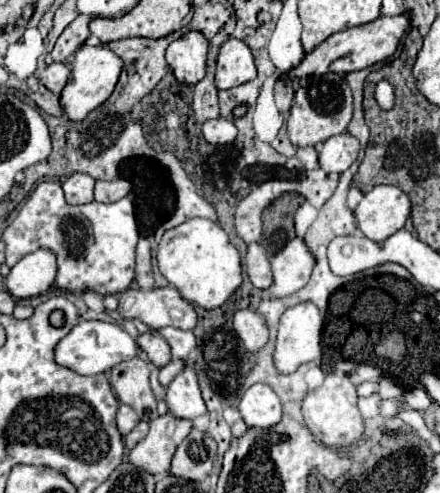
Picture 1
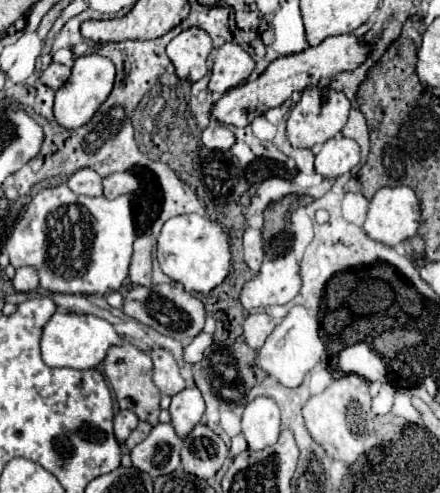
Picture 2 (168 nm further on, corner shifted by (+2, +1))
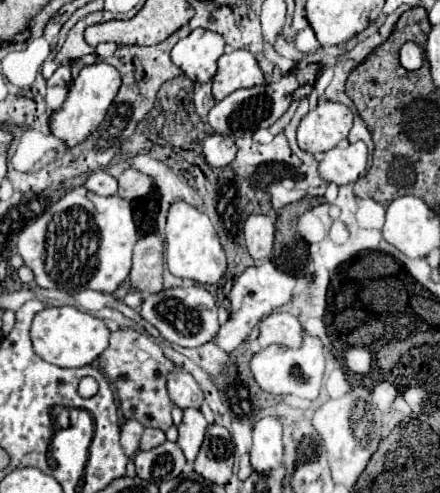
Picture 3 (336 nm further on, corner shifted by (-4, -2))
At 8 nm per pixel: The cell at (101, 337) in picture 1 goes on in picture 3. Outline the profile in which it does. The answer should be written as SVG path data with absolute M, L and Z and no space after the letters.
M48 307L34 317L30 335L32 335L34 351L44 361L58 367L76 369L76 367L90 365L102 355L102 351L108 347L110 329L104 325L102 319L90 313L78 311L76 307Z

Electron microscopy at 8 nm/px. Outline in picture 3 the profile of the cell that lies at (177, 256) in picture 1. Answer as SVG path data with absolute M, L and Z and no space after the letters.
M184 201L174 203L168 213L166 265L172 275L180 279L192 279L194 283L200 283L200 285L214 285L226 273L226 255L208 215Z

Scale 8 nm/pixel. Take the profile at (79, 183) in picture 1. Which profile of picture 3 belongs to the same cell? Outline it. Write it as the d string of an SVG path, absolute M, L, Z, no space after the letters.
M94 171L88 175L84 187L96 195L102 195L102 197L108 197L108 195L114 195L116 189L118 189L118 181L108 175L106 171Z

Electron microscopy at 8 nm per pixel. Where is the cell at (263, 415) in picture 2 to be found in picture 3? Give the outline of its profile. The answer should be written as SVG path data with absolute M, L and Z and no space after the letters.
M266 415L254 423L254 443L250 461L254 471L270 473L282 463L282 427L274 415Z

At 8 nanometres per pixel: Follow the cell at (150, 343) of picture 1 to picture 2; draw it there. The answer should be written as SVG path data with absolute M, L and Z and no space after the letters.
M164 348L152 350L150 356L154 362L154 384L158 386L158 390L168 396L182 392L186 388L186 382L180 376L180 368L178 368L174 356Z

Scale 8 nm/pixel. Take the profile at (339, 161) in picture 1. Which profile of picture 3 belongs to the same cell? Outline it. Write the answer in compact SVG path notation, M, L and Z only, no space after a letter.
M342 141L340 145L324 153L324 159L320 161L320 177L328 183L348 185L366 171L366 163L368 149L364 143Z

